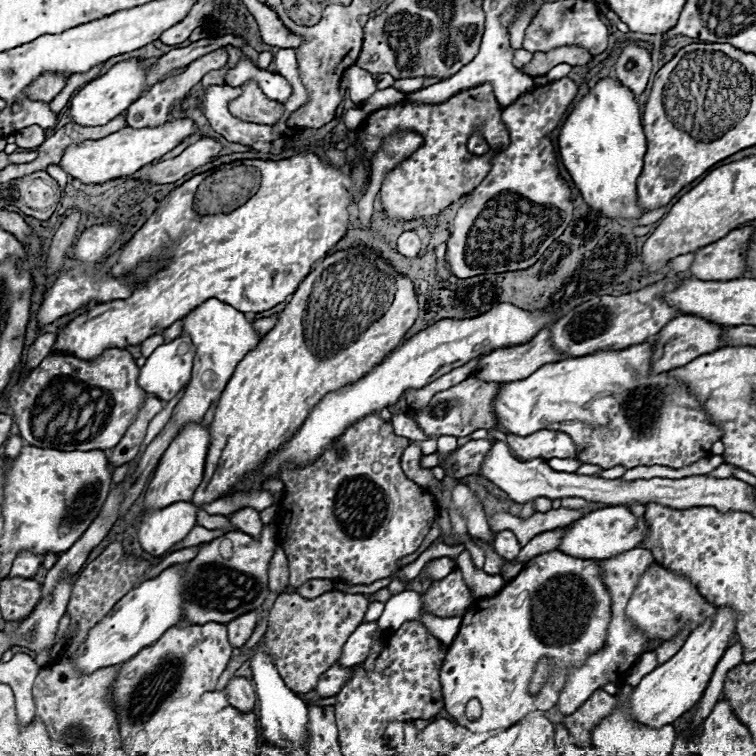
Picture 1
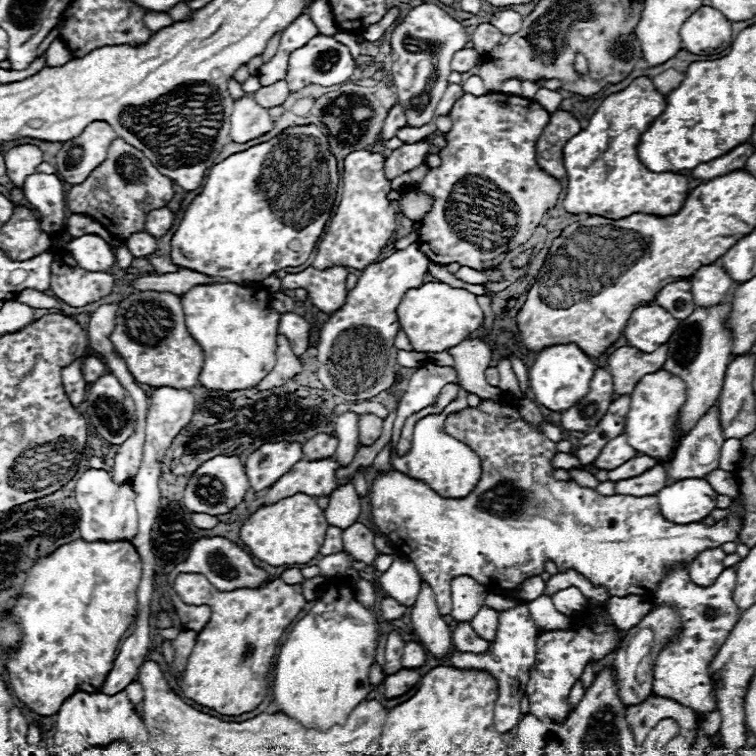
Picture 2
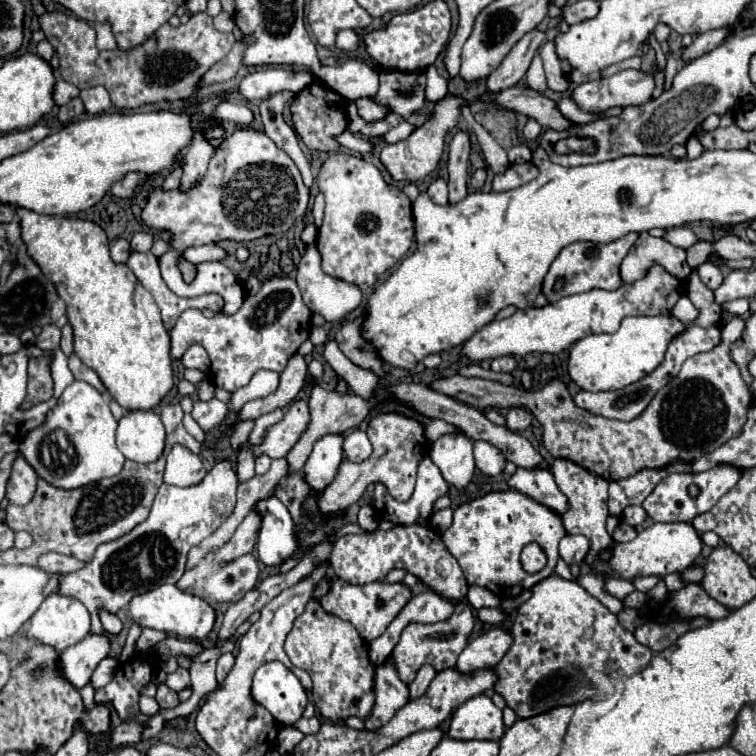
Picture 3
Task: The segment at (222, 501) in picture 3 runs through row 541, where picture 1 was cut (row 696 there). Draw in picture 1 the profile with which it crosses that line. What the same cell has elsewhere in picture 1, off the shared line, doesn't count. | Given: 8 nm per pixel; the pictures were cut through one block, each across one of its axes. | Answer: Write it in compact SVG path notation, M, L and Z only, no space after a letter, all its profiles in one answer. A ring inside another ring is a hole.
M208 622L186 628L174 626L156 644L140 650L134 658L130 658L124 664L112 690L124 742L134 740L134 736L146 730L156 714L162 714L174 702L192 702L194 698L202 698L206 692L214 692L220 674L228 666L230 654L232 646L228 644L226 626Z

